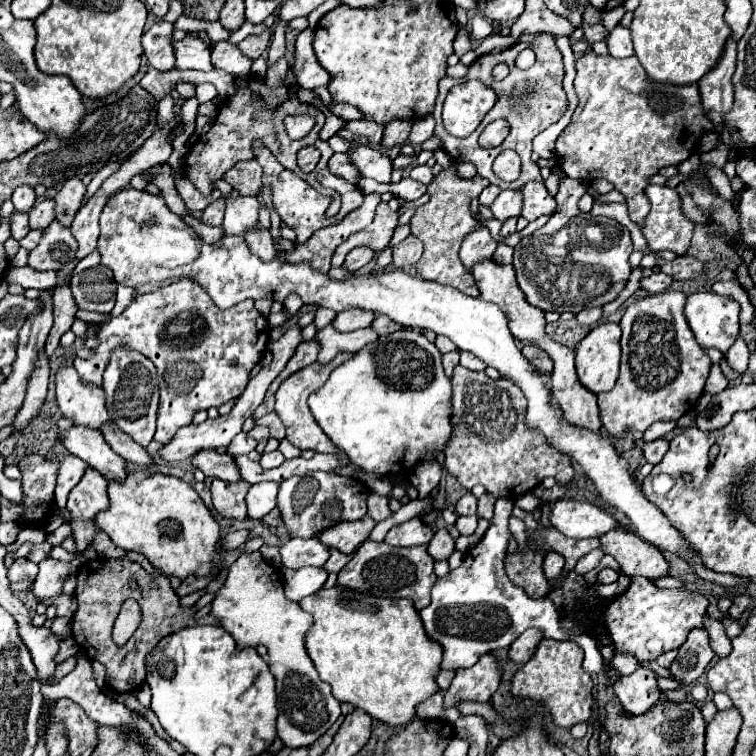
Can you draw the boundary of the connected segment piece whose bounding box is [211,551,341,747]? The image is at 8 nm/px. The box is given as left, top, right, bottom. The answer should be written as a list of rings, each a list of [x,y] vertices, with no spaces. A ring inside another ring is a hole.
[[[259,551],[243,553],[229,567],[229,575],[227,575],[223,587],[215,593],[215,597],[211,601],[211,615],[219,619],[221,627],[225,631],[229,631],[229,635],[233,635],[233,639],[237,641],[237,649],[257,647],[257,645],[267,647],[269,667],[277,679],[277,709],[279,709],[277,733],[283,739],[283,743],[287,747],[307,747],[307,745],[315,743],[337,721],[337,717],[341,715],[341,709],[339,709],[337,699],[331,695],[331,687],[319,679],[317,669],[313,667],[313,663],[305,651],[305,635],[307,635],[309,627],[313,625],[313,617],[309,613],[305,613],[297,601],[289,601],[285,597],[283,581],[281,581],[281,575],[277,573],[277,569],[271,567]]]

